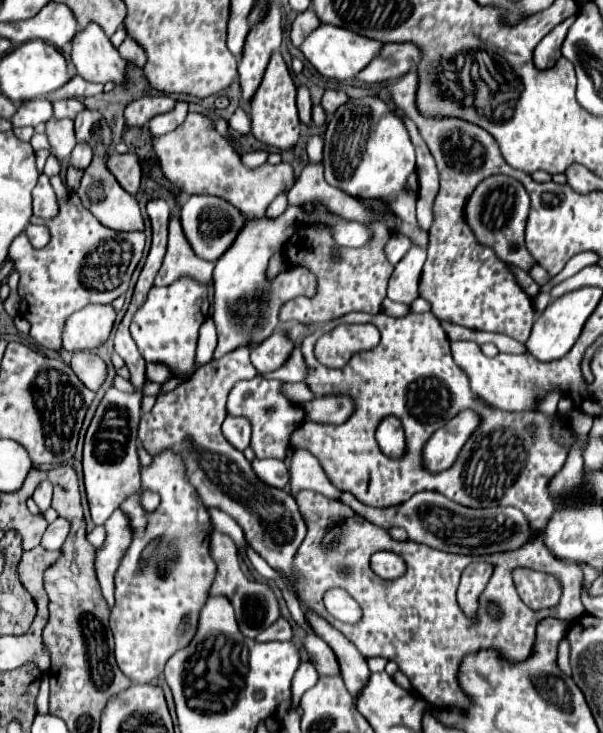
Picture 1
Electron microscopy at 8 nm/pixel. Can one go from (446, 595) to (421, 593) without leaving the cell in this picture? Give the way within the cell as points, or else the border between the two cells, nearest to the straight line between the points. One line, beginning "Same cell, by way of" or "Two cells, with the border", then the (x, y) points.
Same cell, by way of (434, 594)

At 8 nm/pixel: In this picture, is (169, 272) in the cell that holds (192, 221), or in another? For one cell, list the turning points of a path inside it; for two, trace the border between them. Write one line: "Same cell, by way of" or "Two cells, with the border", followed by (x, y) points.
Two cells, with the border (180, 209), (180, 224), (183, 226), (184, 236), (188, 239), (194, 254), (204, 260), (215, 263)

